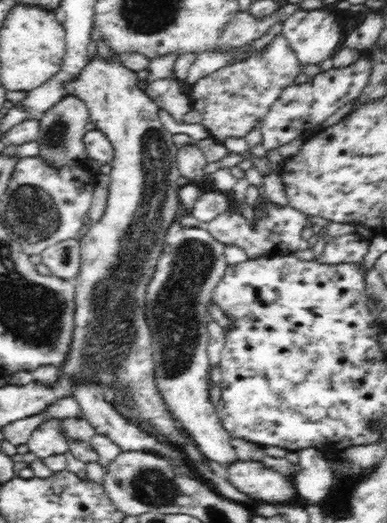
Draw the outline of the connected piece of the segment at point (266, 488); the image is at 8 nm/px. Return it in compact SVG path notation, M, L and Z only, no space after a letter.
M235 461L227 467L227 480L239 492L247 494L249 498L257 501L264 501L264 504L286 504L295 500L298 496L294 481L272 468L267 468L260 461Z

